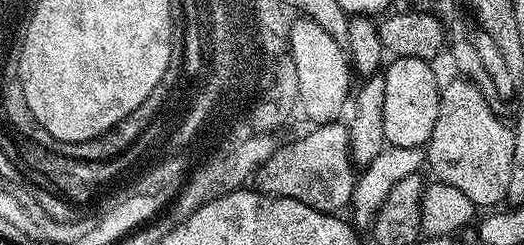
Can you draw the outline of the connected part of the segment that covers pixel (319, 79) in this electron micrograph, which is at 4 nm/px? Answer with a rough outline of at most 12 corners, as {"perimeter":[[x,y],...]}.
{"perimeter":[[299,17],[290,47],[312,124],[338,120],[353,68],[344,44]]}

